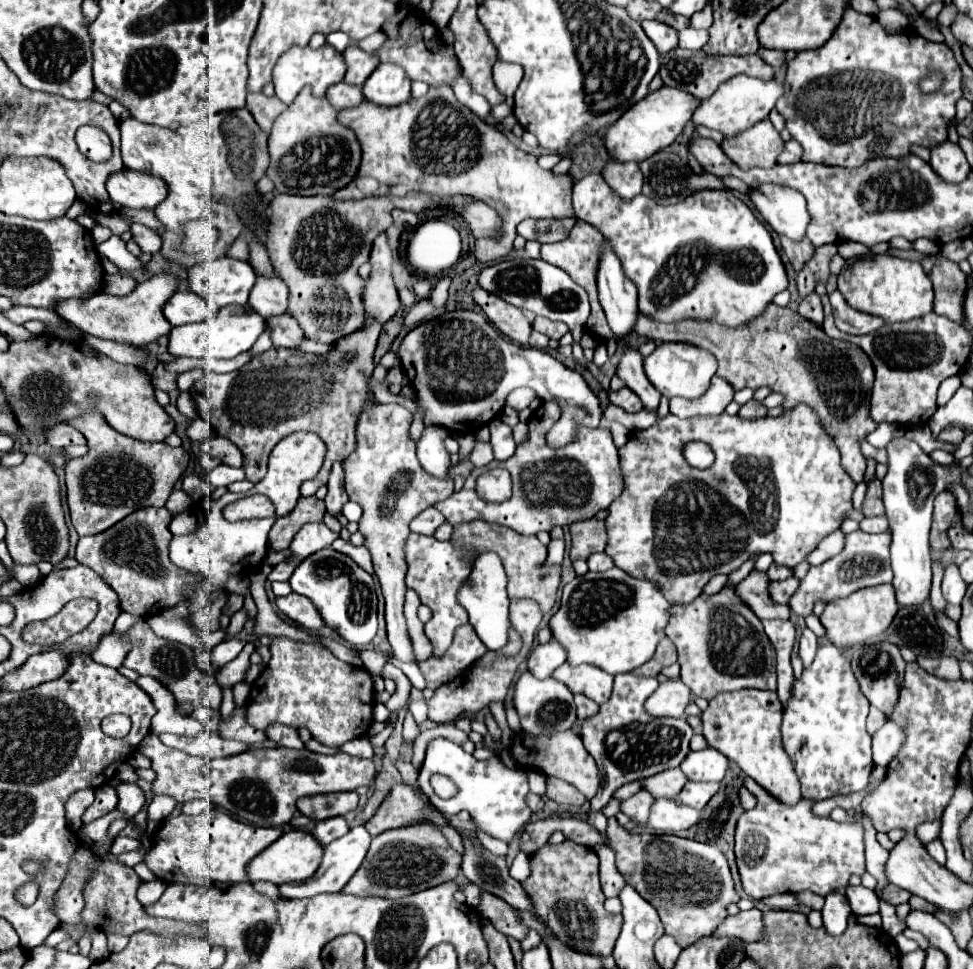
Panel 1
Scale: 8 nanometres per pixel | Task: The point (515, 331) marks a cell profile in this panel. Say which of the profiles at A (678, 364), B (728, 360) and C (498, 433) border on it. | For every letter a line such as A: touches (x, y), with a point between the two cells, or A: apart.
A: apart
B: apart
C: apart

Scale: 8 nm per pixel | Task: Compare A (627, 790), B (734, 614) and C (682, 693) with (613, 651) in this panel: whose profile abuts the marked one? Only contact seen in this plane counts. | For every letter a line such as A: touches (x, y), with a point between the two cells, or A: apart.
A: apart
B: touches (669, 620)
C: apart

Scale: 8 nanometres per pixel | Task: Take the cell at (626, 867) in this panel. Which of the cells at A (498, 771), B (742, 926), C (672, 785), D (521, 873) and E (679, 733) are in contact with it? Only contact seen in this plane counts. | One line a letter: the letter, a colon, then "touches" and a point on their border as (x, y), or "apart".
A: apart
B: touches (719, 924)
C: apart
D: apart
E: touches (606, 831)

